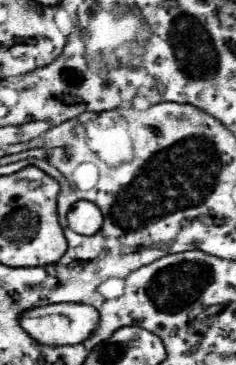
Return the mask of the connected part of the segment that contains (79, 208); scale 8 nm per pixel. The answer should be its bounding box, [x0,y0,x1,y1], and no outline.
[68,200,104,236]

